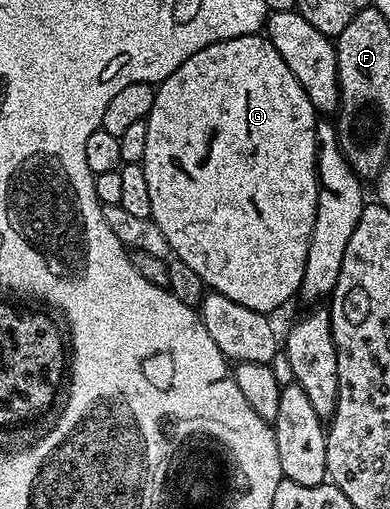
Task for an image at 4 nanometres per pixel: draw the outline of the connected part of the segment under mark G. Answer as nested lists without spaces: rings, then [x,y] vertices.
[[[265,35],[241,36],[212,46],[204,46],[184,66],[172,70],[168,78],[154,89],[152,110],[146,116],[148,143],[144,146],[144,158],[141,165],[144,178],[148,182],[148,198],[152,201],[150,219],[164,232],[171,253],[177,259],[188,262],[196,274],[200,274],[203,285],[211,292],[224,294],[248,310],[274,314],[293,296],[299,295],[304,278],[304,262],[308,262],[308,246],[316,222],[316,202],[318,201],[318,121],[319,113],[312,106],[304,86],[296,82],[296,74],[288,70],[288,62],[280,58],[276,46],[272,46]]]

